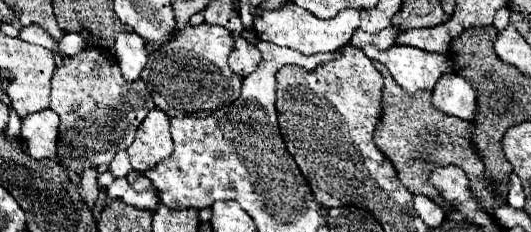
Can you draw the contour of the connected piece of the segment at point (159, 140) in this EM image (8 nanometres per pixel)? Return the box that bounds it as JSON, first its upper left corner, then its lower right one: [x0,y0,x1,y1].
[127,108,173,172]

